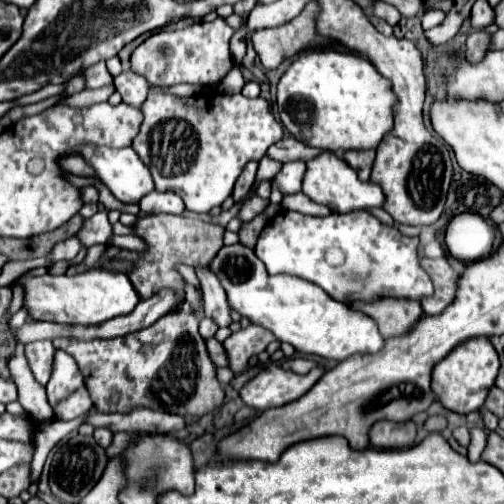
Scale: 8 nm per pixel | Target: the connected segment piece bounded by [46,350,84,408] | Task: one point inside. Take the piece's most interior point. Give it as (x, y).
(66, 379)

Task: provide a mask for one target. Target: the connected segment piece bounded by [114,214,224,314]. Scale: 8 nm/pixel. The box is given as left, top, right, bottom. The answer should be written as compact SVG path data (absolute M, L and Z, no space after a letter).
M148 214L140 216L132 226L134 234L146 242L146 252L132 252L132 250L120 250L114 260L134 260L134 268L130 268L128 278L134 284L134 290L138 292L140 300L150 298L158 294L158 290L170 288L178 296L178 304L168 312L176 314L180 306L184 304L184 278L178 274L178 264L188 264L192 268L204 268L212 262L216 252L222 248L222 236L224 228L218 224L202 222L196 218L184 218L184 216L172 216L172 214Z

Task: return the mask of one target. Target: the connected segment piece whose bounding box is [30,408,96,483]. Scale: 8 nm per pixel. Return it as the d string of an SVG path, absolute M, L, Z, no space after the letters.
M92 408L92 410L89 410L85 415L82 415L72 421L52 421L39 424L34 433L36 450L31 462L31 483L34 483L39 479L47 456L54 446L67 434L78 429L84 422L85 418L90 414L94 414L94 412L96 412L96 408Z

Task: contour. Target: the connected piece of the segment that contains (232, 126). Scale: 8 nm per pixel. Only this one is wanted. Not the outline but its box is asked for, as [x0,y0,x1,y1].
[132,90,284,212]

